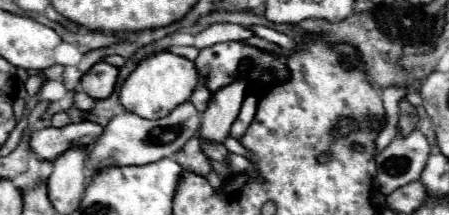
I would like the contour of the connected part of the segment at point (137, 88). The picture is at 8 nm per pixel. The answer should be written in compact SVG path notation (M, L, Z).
M161 52L161 54L155 54L147 60L143 60L129 74L129 78L125 80L125 84L121 88L119 98L127 112L133 112L147 120L157 120L157 118L165 118L179 104L187 102L197 84L199 84L199 74L197 74L193 62L189 62L187 58L175 56L175 54L169 54L169 52Z

